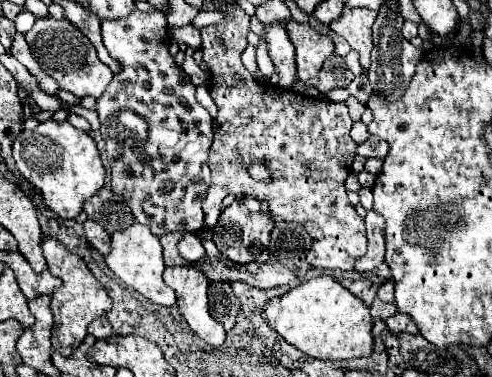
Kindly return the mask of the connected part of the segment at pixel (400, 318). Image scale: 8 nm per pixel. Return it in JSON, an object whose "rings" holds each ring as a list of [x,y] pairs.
{"rings":[[[395,312],[391,318],[387,318],[385,320],[387,322],[387,328],[393,332],[393,334],[397,334],[399,330],[401,332],[411,332],[411,334],[417,334],[419,330],[417,330],[417,326],[411,322],[411,316],[409,314],[403,314],[403,312]]]}

